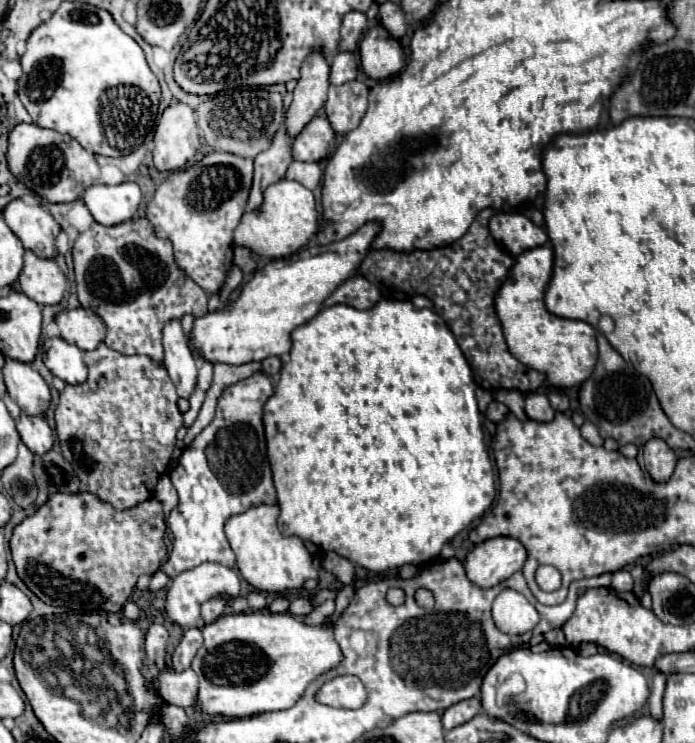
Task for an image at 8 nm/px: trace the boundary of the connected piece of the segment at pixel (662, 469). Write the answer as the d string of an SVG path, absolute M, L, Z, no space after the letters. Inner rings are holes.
M651 439L643 447L643 465L655 483L665 483L675 469L675 453L663 439Z

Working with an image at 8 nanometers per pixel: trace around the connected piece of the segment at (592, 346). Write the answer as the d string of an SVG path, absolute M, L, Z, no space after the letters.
M535 247L535 249L529 249L527 253L521 253L511 269L511 275L509 275L511 281L505 281L495 297L495 309L497 309L497 317L503 325L503 333L505 333L505 339L507 339L507 345L513 357L517 357L523 365L545 373L547 379L555 387L575 387L575 385L581 385L595 367L595 361L597 361L595 329L585 321L561 319L547 311L543 297L545 297L545 289L549 285L551 273L553 273L553 249L551 247Z

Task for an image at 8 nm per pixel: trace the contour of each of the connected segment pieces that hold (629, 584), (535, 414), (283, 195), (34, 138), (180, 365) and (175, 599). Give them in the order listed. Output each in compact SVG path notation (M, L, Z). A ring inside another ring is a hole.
M615 571L613 573L613 583L611 587L617 593L625 593L625 591L633 591L633 577L629 571Z
M541 393L527 395L525 413L527 413L529 419L535 419L535 421L551 421L551 417L555 415L555 411L551 409L547 397L541 395Z
M283 179L279 181L279 185L271 185L271 189L263 193L263 197L263 209L259 209L259 213L245 213L235 229L235 241L251 245L251 251L255 255L267 259L287 257L291 253L297 253L321 231L321 215L317 211L315 195L305 185Z
M19 123L9 135L7 161L11 173L39 197L49 203L69 203L83 195L83 191L97 183L99 165L89 151L85 151L75 139L53 129L43 129L35 123Z
M169 321L163 329L163 347L165 347L165 369L177 387L177 395L189 399L197 385L197 365L191 357L187 339L183 335L179 321Z
M203 563L195 569L189 569L187 573L181 573L179 577L173 579L173 583L169 585L167 589L167 599L165 599L165 613L167 617L177 623L181 629L191 629L191 627L203 627L203 619L199 615L199 609L201 605L207 601L207 599L213 599L213 597L237 597L241 591L241 585L239 585L239 575L237 571L233 569L227 569L219 563Z

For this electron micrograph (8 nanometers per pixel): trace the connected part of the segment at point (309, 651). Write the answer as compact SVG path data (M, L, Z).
M325 553L323 569L331 571L343 581L343 589L335 599L337 609L331 615L329 625L305 625L302 617L289 612L271 613L264 609L223 615L215 623L201 629L205 643L197 651L191 667L195 673L199 673L199 707L205 713L251 717L267 711L289 709L301 699L313 679L335 669L343 661L343 653L333 635L333 625L353 595L355 569L351 561L337 553Z

